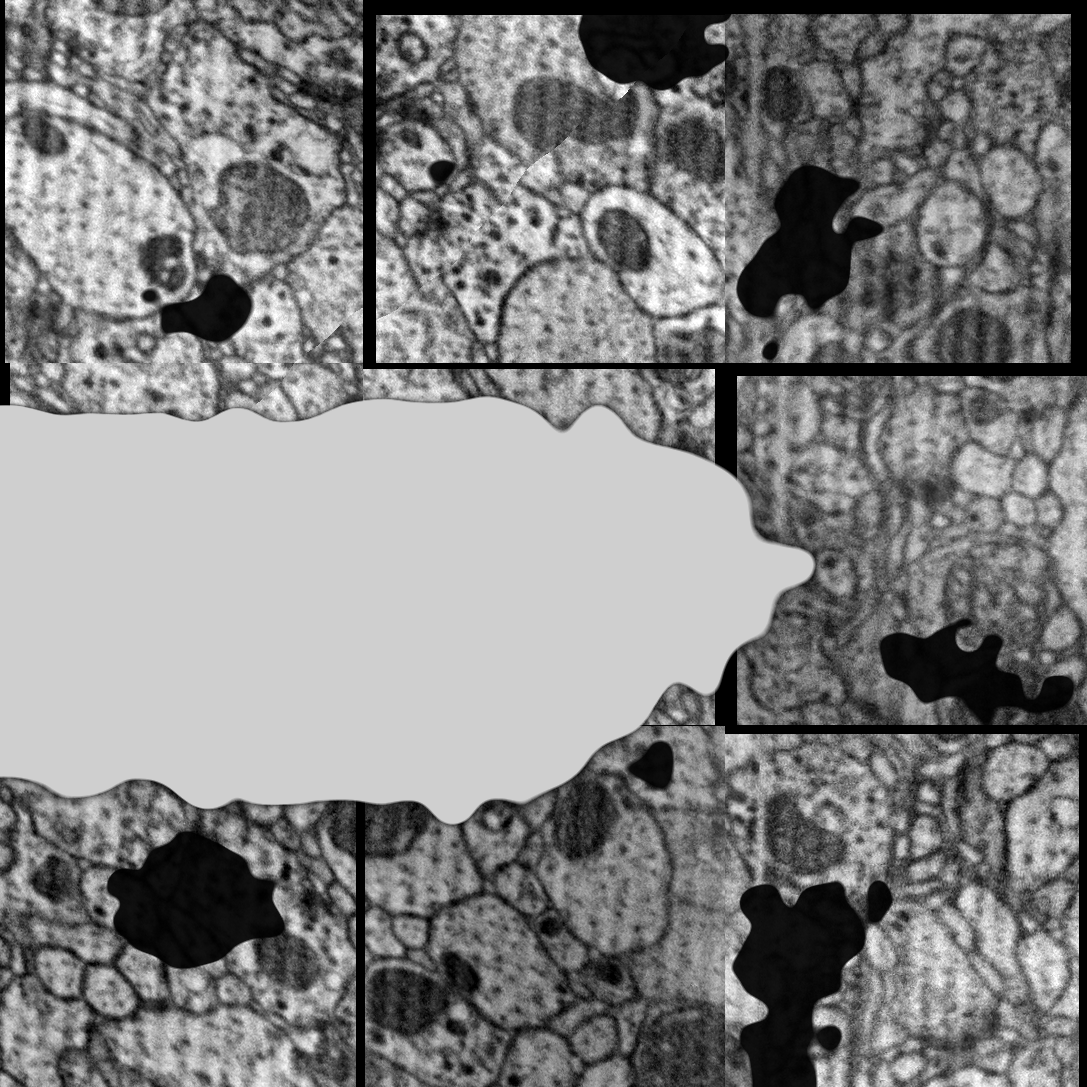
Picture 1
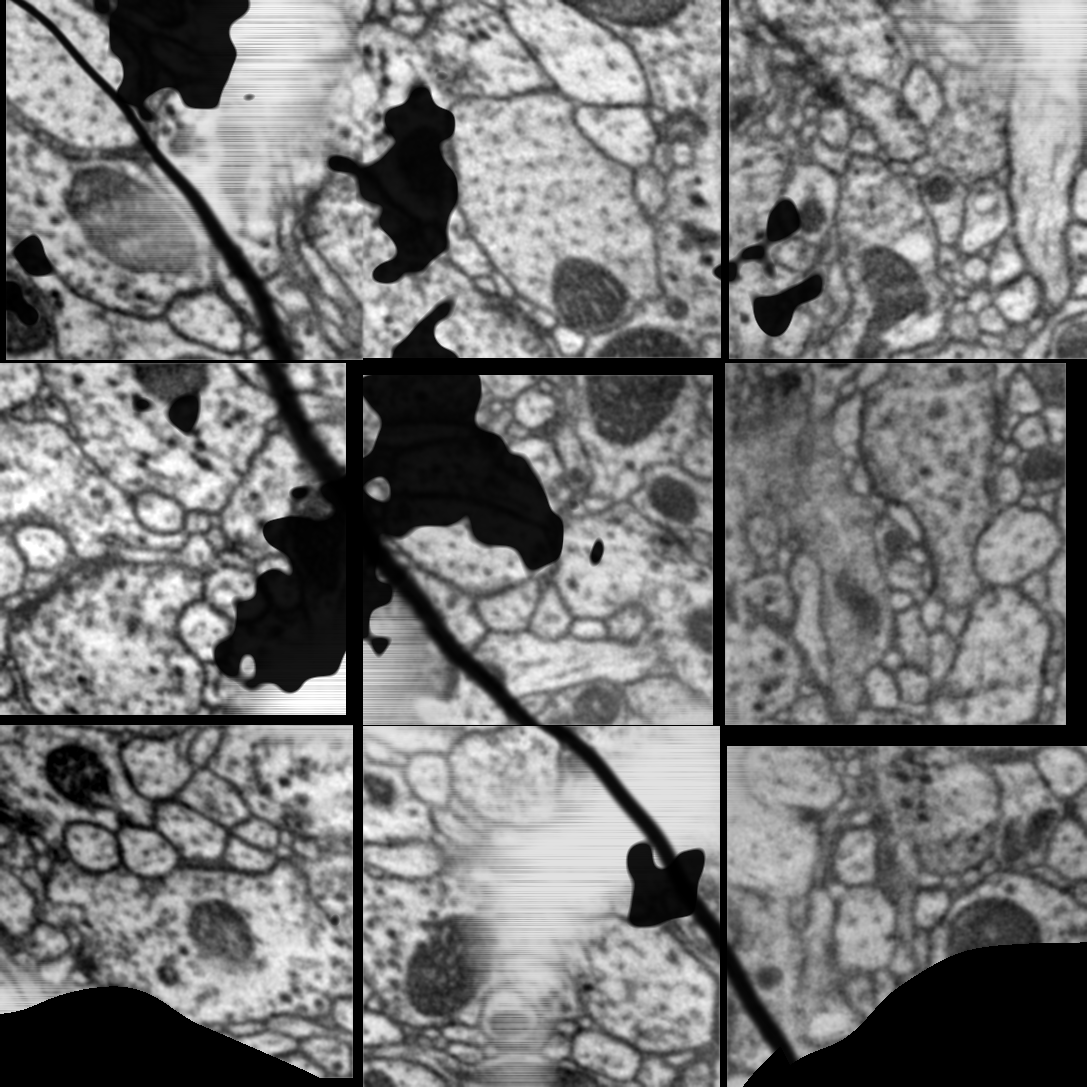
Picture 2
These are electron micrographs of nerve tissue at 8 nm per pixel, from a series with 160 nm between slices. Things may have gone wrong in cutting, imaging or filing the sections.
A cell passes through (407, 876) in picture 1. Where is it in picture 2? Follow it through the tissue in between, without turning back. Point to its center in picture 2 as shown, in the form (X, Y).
(456, 680)

